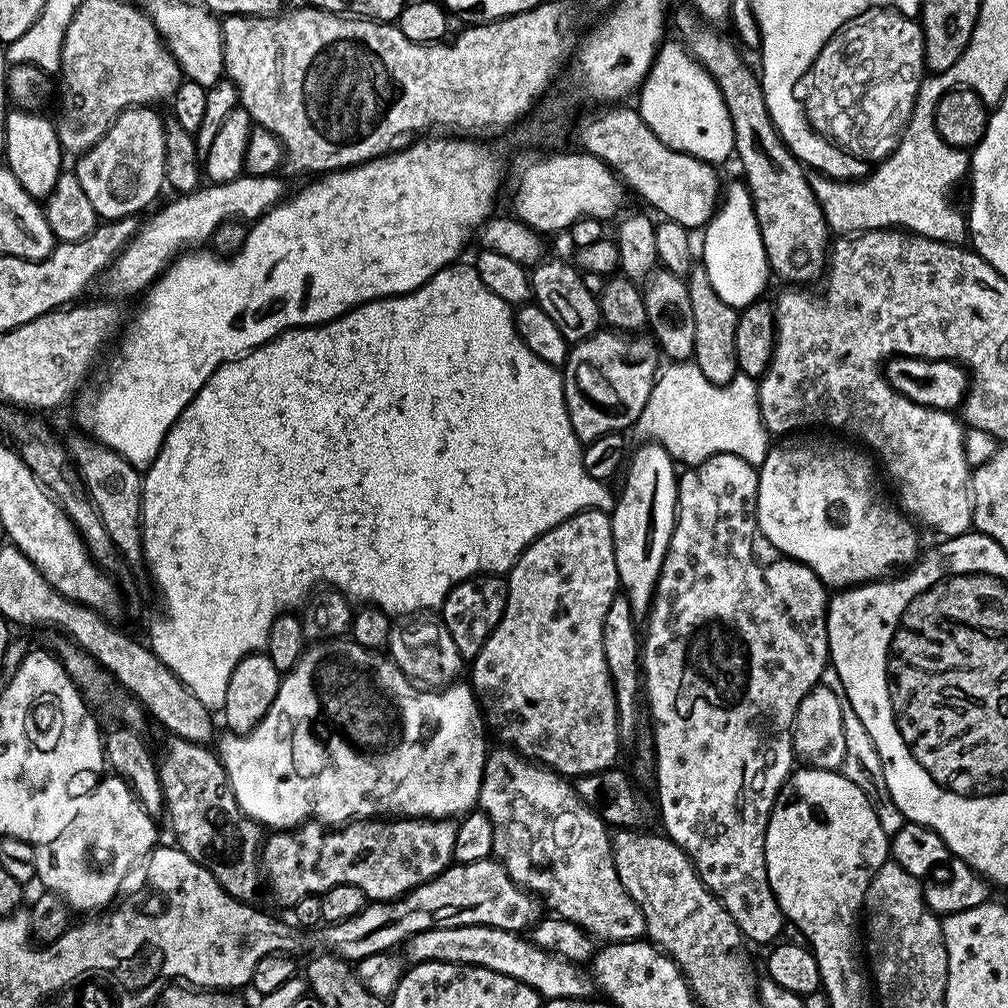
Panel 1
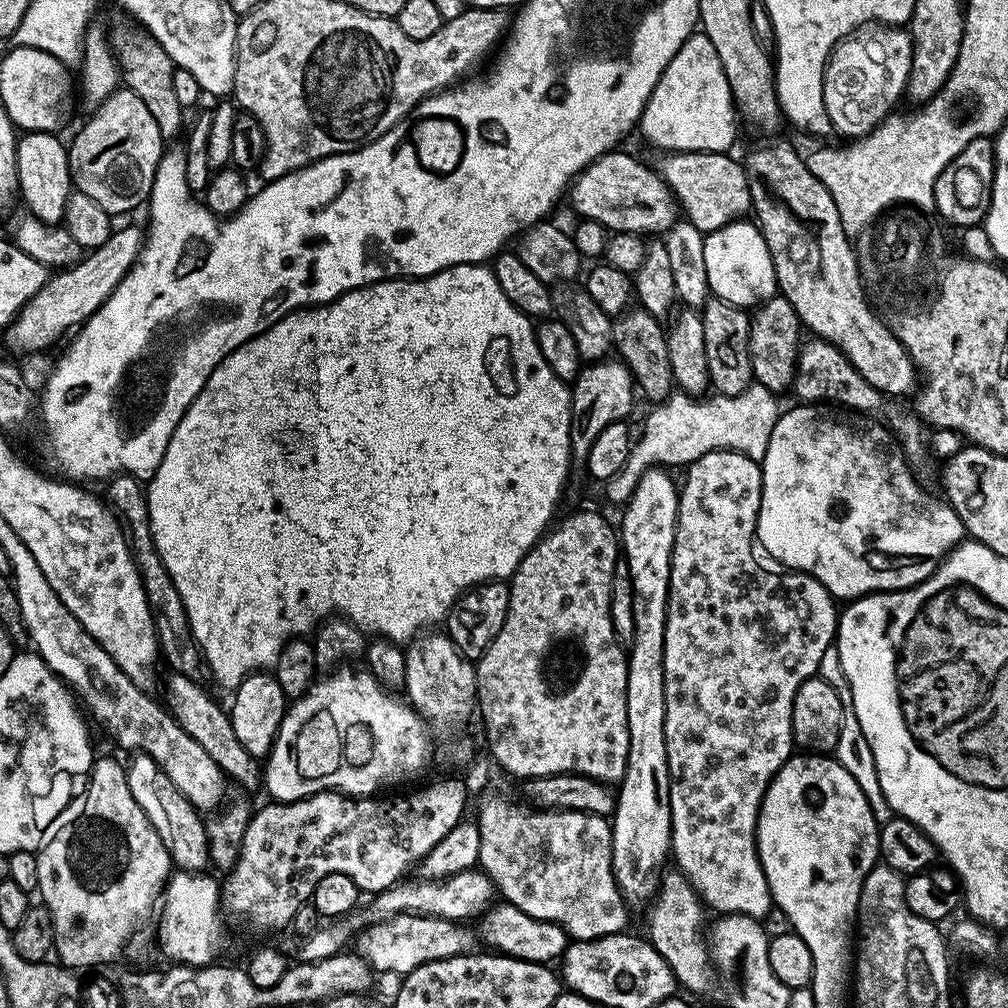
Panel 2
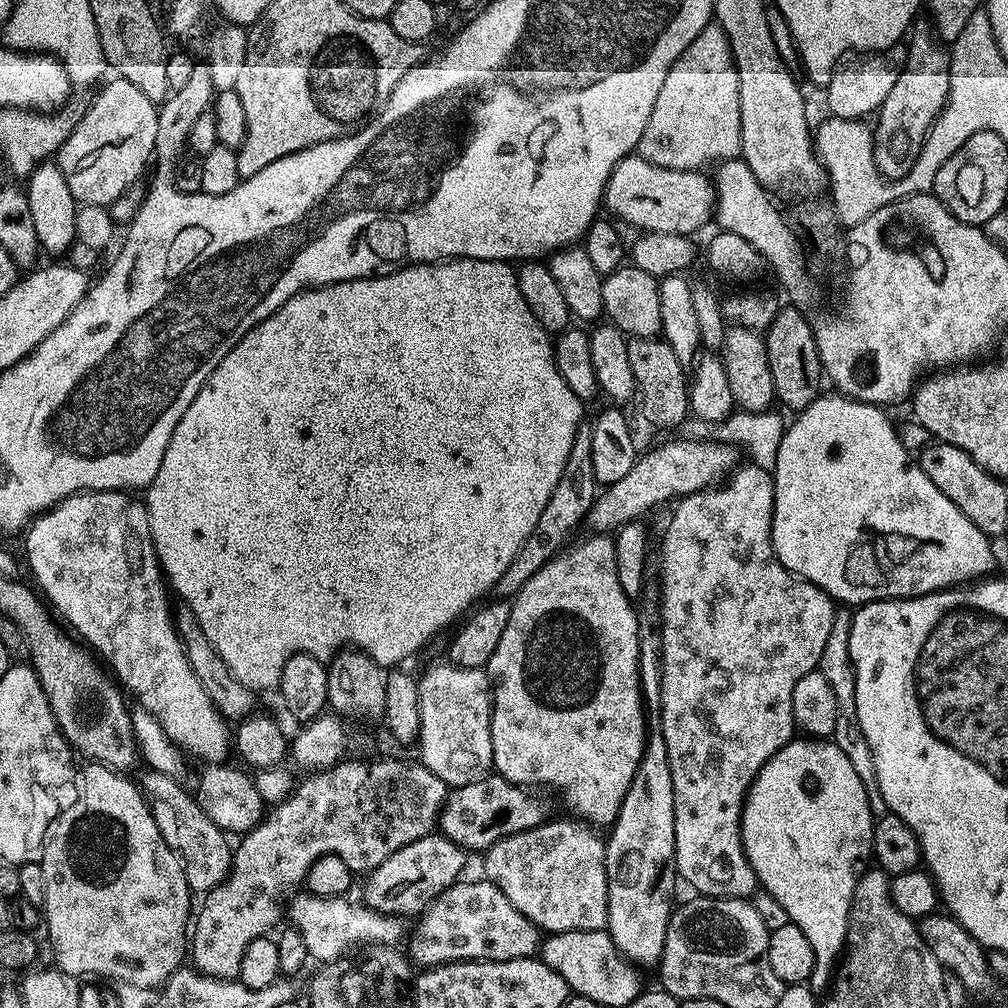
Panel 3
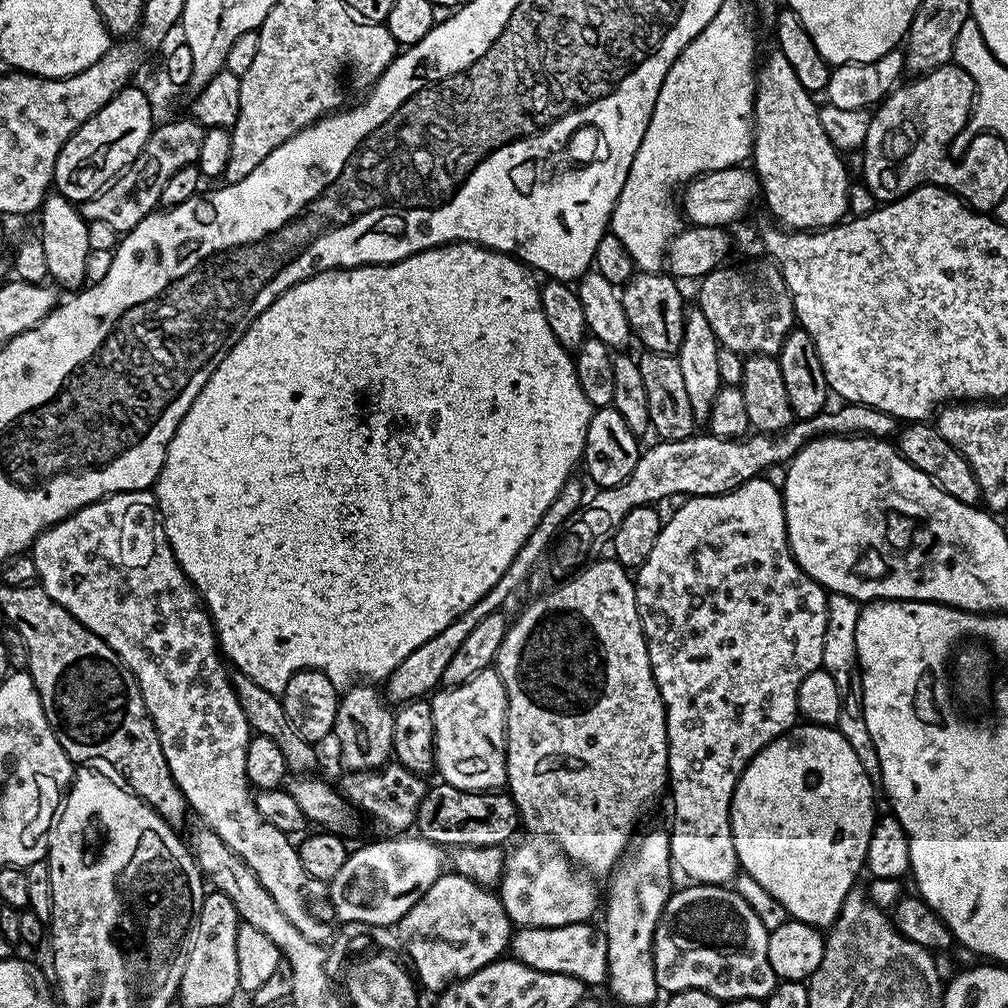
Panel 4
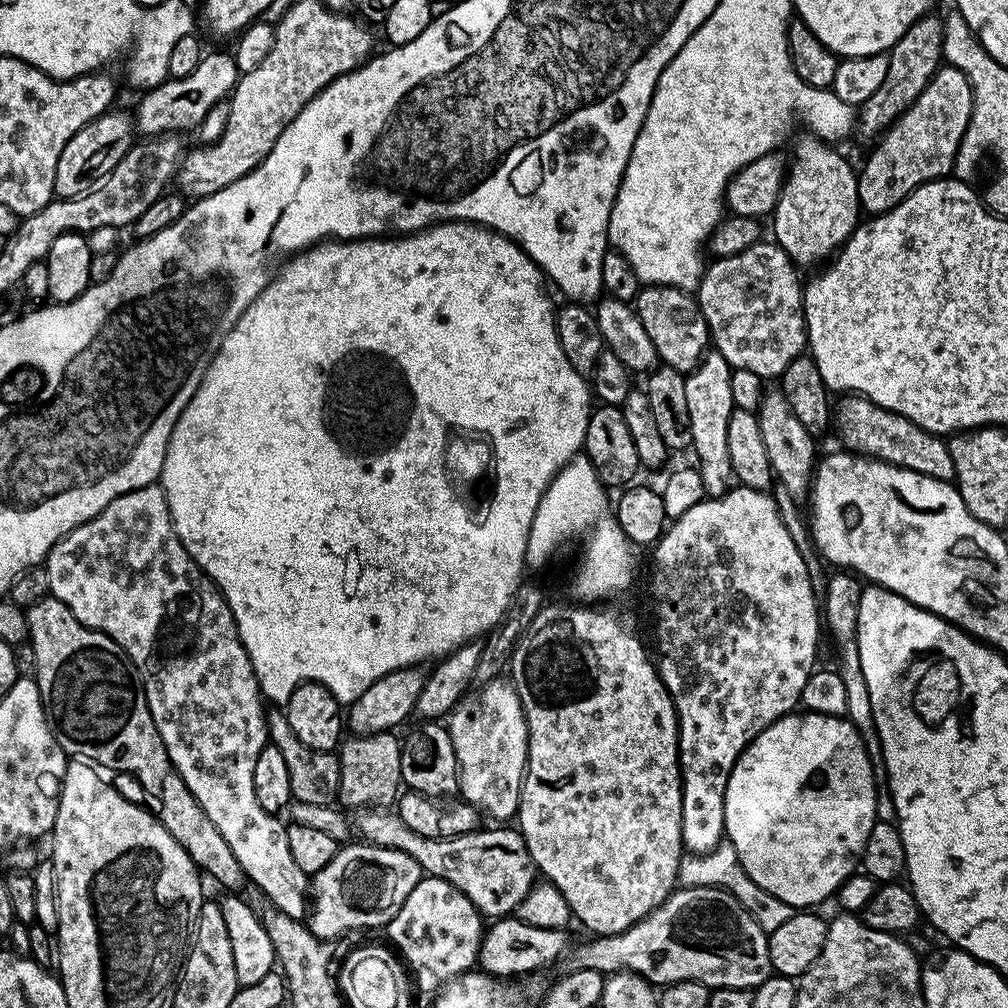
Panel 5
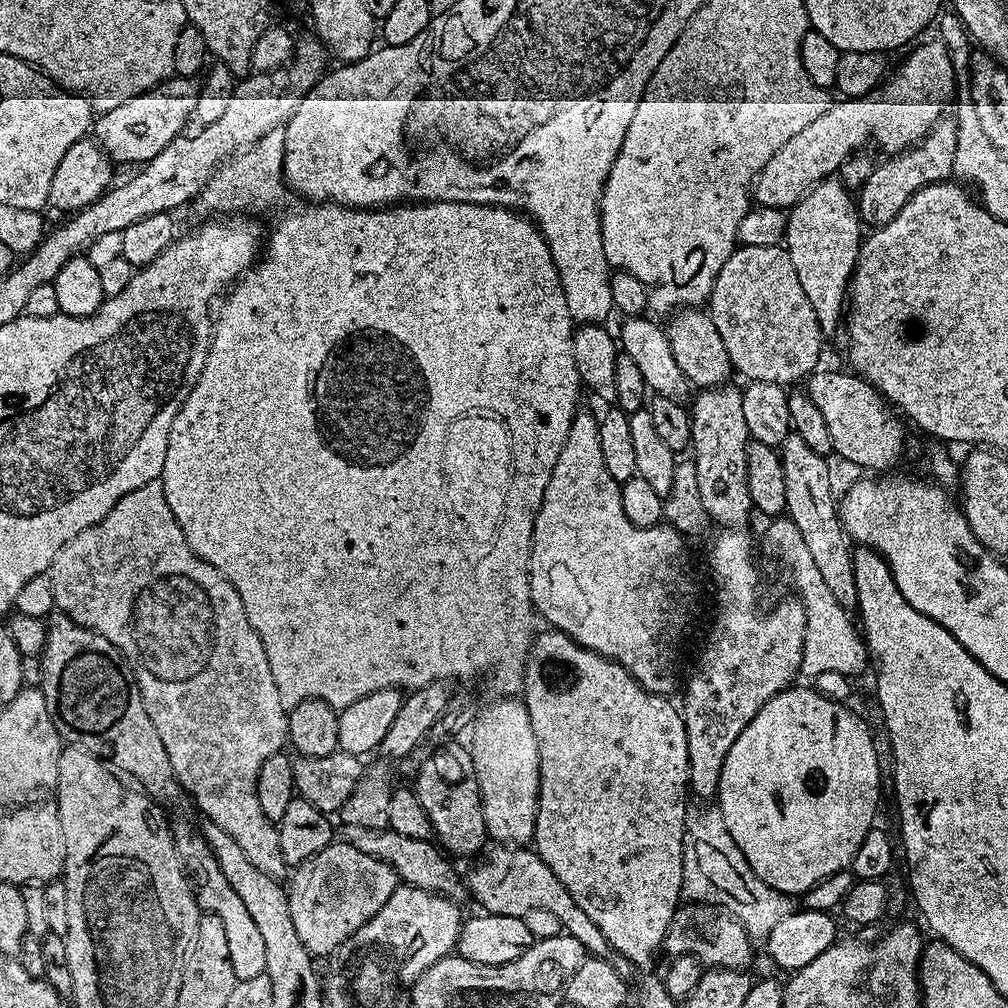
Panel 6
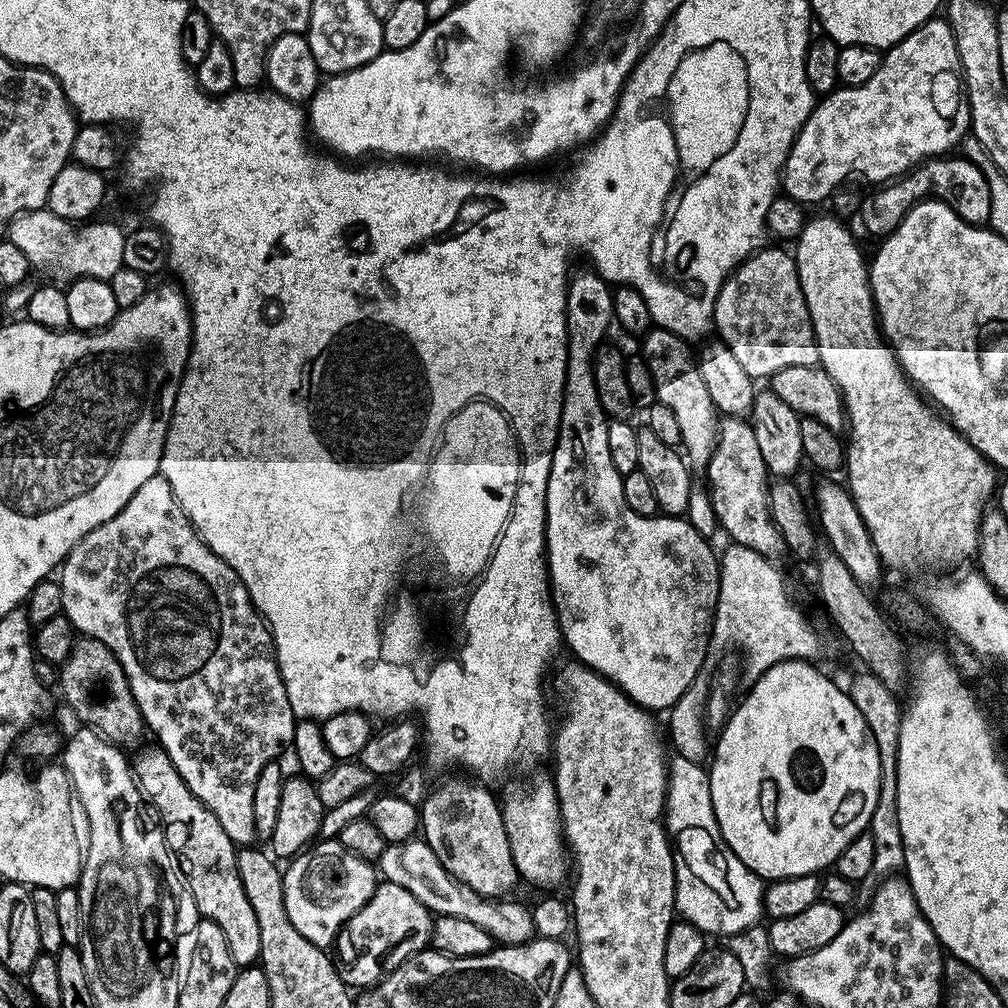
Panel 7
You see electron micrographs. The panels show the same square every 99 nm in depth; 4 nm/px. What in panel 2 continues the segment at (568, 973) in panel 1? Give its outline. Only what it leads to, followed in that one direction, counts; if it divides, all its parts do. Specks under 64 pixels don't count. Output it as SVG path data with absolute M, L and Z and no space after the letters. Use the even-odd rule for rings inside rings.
M404 912L401 916L380 918L356 940L354 952L361 956L377 973L393 972L403 978L418 966L451 956L462 956L473 951L477 937L463 923L444 920L440 916L417 916L415 912Z

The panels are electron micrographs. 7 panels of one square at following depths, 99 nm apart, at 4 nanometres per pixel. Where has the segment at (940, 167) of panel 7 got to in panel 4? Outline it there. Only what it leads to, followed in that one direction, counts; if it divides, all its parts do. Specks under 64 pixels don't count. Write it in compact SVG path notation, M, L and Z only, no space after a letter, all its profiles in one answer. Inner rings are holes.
M955 62L909 81L909 84L901 83L893 88L872 112L870 131L866 134L866 142L862 149L864 155L862 184L868 188L876 202L901 200L906 194L910 194L925 183L925 173L929 173L938 162L949 155L954 138L958 138L958 134L968 124L968 117L972 115L976 84L970 78L970 74L966 74L966 70L959 68Z

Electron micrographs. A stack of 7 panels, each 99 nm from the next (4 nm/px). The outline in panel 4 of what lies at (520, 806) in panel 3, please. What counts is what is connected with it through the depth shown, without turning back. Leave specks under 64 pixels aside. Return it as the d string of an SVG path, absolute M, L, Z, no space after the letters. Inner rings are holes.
M436 782L436 785L429 787L424 793L422 802L418 806L418 814L414 825L415 831L423 839L429 840L432 844L447 846L452 844L453 849L465 848L466 846L494 846L499 848L507 845L507 840L515 834L516 828L521 827L520 812L507 791L497 790L495 792L467 792L458 790L454 786L443 782Z

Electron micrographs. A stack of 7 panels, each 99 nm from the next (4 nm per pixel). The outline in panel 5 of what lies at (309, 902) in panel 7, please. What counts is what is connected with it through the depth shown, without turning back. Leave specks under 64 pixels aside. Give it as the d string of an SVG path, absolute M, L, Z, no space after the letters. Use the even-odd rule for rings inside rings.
M348 842L310 880L308 929L325 942L355 928L383 929L398 914L410 890L418 886L422 873L418 862L402 850L377 848L367 842Z

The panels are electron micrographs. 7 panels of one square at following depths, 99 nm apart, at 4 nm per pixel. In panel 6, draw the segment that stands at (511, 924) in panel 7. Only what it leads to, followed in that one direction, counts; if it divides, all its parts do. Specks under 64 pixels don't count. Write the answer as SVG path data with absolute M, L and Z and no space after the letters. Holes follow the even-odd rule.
M344 824L342 827L341 839L356 850L370 854L379 860L385 861L396 871L397 877L405 884L410 884L418 889L426 889L439 896L458 902L466 894L466 886L463 879L456 876L453 868L444 860L441 849L431 841L406 838L393 832L392 829L384 829L383 832L376 832L364 826L350 826Z

